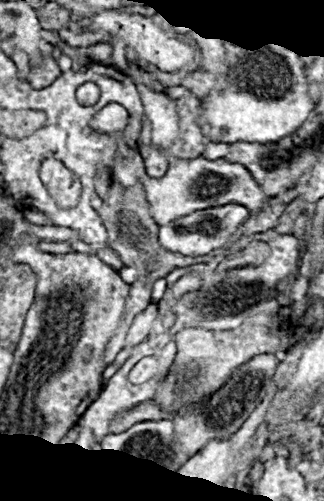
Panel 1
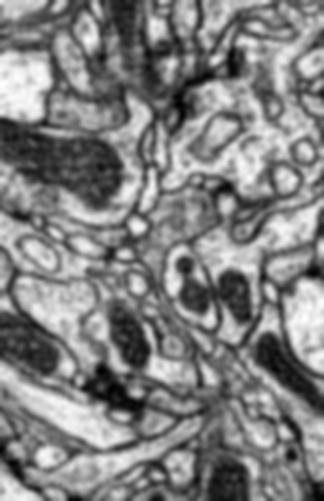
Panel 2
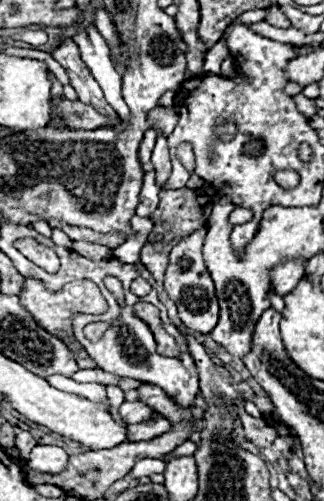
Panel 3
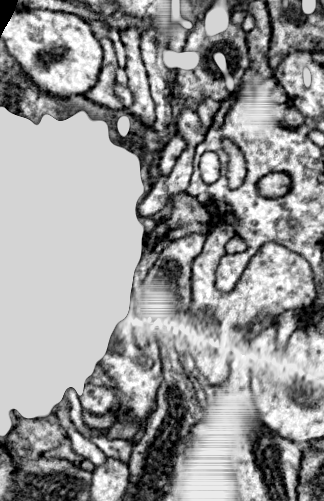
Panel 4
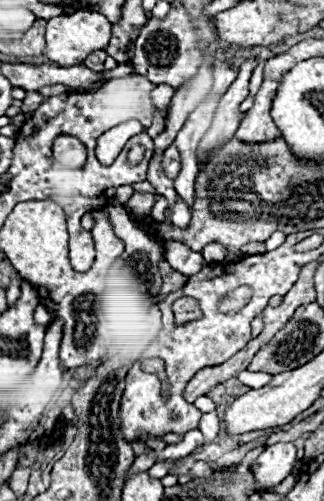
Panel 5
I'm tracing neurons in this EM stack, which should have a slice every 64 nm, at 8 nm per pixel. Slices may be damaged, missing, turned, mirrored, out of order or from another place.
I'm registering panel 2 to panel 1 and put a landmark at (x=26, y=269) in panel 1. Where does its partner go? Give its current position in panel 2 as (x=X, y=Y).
(x=121, y=120)

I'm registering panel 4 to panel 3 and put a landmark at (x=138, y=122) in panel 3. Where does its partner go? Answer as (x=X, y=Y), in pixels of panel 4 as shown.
(x=174, y=120)

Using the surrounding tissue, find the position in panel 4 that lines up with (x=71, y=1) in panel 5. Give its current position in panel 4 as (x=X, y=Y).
(x=323, y=45)

